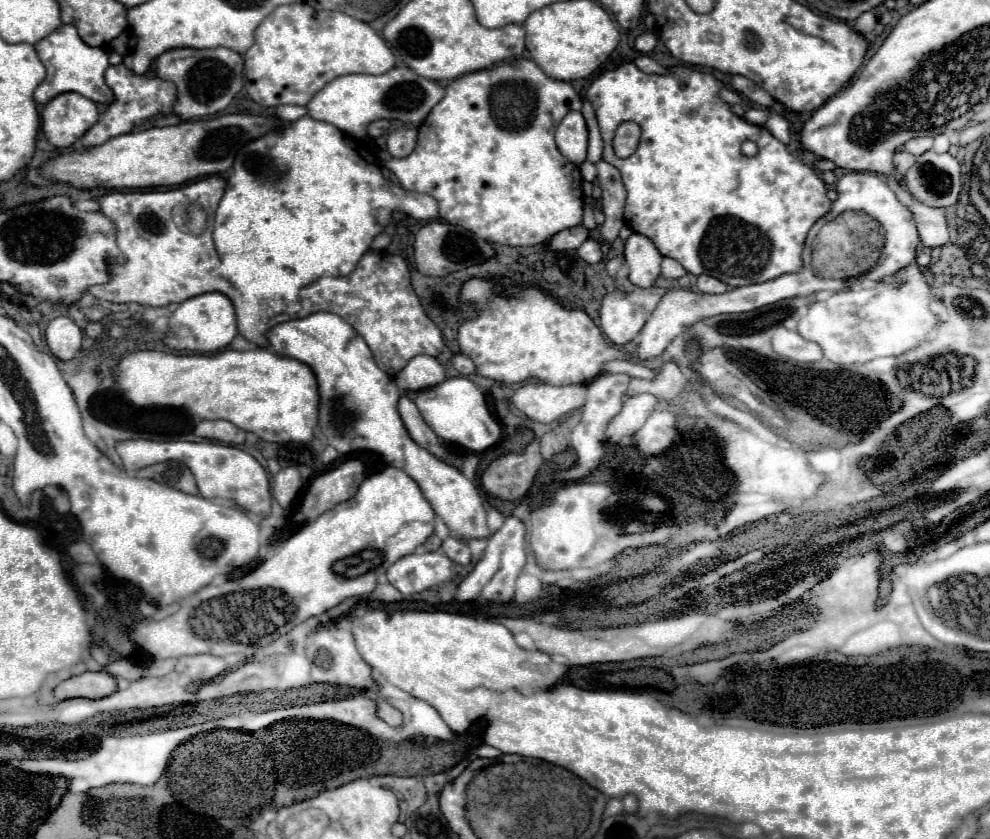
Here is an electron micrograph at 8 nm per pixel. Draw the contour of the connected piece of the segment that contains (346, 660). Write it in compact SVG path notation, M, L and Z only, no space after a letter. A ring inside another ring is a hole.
M318 627L314 633L312 645L306 649L308 659L314 663L312 665L312 681L314 683L330 683L330 685L346 685L354 691L364 693L366 697L372 697L378 705L378 716L389 725L398 727L402 724L401 713L388 705L384 697L380 697L380 685L372 677L370 665L360 657L356 645L354 645L354 635L350 631L342 631L336 627Z

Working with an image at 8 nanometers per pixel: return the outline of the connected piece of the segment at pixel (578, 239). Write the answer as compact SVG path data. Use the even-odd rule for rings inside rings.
M582 225L578 227L572 227L572 229L566 229L566 231L560 231L556 233L550 243L546 245L548 251L552 253L558 253L558 251L572 251L572 249L578 249L586 239L588 239L590 231Z

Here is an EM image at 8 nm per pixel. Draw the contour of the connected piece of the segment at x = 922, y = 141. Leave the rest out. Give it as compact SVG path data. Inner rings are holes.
M916 137L904 145L904 151L912 153L912 155L922 155L930 149L932 149L932 137Z

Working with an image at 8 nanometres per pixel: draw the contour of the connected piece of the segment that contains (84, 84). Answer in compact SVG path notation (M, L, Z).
M60 25L54 33L44 37L42 41L38 41L34 47L36 47L36 53L42 61L42 65L46 67L46 79L34 91L36 103L46 105L48 101L52 101L52 97L56 97L60 93L68 93L68 91L80 93L80 95L84 95L96 103L104 103L104 105L110 105L114 101L114 93L104 81L104 71L110 65L106 49L92 49L90 45L84 45L84 41L80 41L74 25Z

